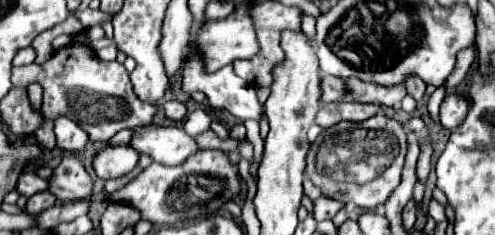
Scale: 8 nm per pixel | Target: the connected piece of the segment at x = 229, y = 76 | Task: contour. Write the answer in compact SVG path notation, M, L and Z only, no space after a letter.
M189 42L185 50L185 60L181 66L181 80L183 80L183 90L187 94L203 92L213 108L223 108L239 120L249 120L249 118L259 120L263 114L263 106L259 104L255 88L249 88L249 84L243 78L239 78L231 66L225 66L217 72L205 72L205 62L201 62L201 50L197 50L193 42Z

